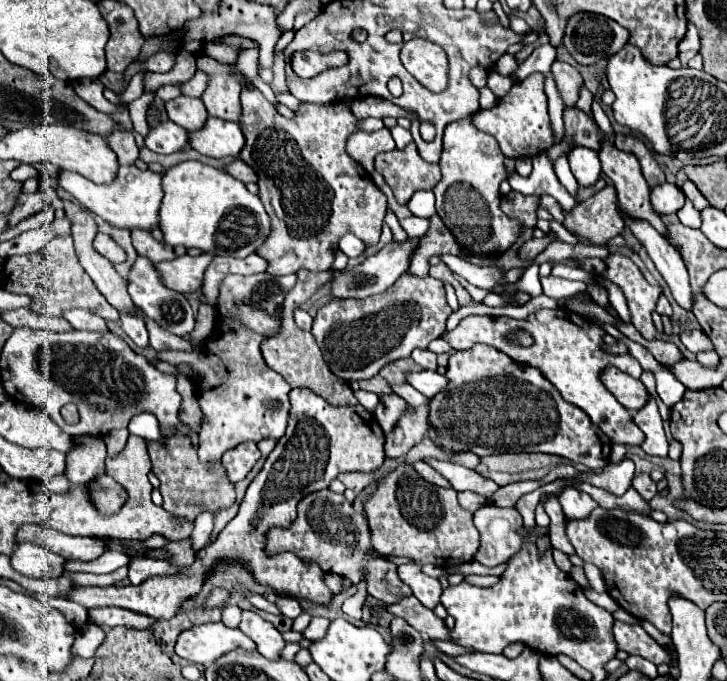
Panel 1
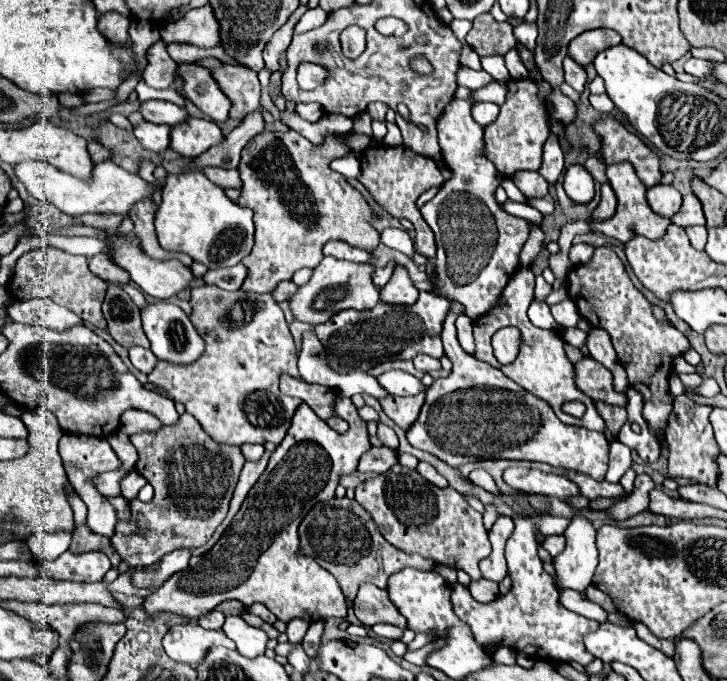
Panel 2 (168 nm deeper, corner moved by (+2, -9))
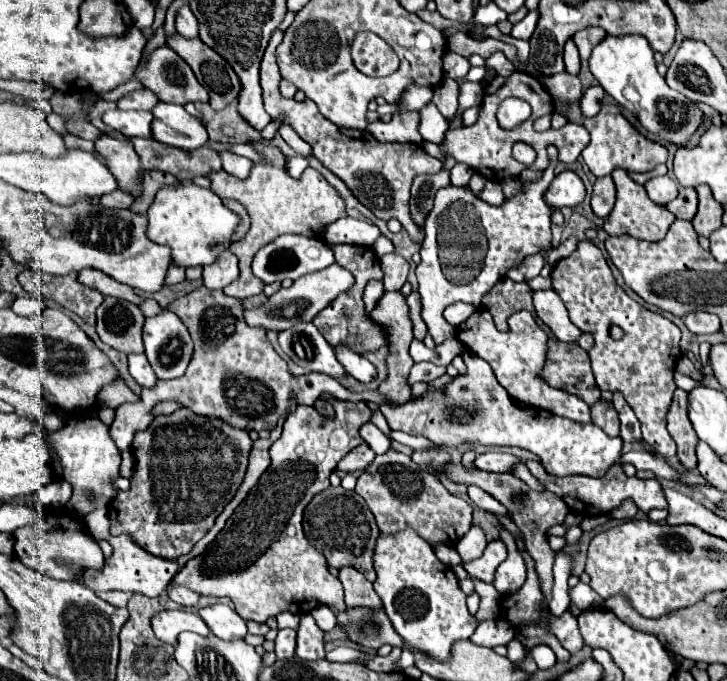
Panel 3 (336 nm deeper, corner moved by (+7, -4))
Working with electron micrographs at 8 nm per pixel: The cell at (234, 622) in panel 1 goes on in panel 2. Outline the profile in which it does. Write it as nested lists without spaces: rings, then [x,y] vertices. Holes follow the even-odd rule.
[[[211,609],[211,611],[201,613],[195,623],[199,623],[205,629],[221,629],[223,621],[225,621],[225,615],[221,611],[217,611],[217,609]]]

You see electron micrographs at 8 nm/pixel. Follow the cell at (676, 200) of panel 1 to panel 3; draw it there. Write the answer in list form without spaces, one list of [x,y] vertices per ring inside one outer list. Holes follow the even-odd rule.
[[[658,176],[644,184],[648,198],[660,206],[666,206],[678,196],[678,184],[670,176]]]

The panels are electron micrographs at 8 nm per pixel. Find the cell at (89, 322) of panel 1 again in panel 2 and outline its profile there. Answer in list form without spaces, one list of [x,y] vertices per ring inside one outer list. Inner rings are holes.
[[[31,299],[31,301],[15,301],[13,307],[7,309],[9,319],[25,325],[41,325],[55,331],[65,331],[65,327],[73,327],[81,323],[77,315],[69,309],[53,303],[51,299]]]

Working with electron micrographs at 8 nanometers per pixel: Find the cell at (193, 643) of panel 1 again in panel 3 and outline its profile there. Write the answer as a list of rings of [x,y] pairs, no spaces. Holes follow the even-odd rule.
[[[166,610],[166,612],[158,612],[152,618],[152,630],[156,634],[156,638],[160,638],[166,644],[176,646],[176,638],[180,632],[196,632],[202,636],[212,634],[206,626],[206,622],[194,614],[194,612],[186,612],[186,610]]]

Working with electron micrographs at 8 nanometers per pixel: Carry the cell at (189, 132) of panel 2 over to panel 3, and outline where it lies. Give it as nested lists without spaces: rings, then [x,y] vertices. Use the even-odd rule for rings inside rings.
[[[160,102],[152,110],[152,114],[154,114],[152,122],[154,140],[180,150],[196,150],[208,142],[208,132],[204,122],[188,114],[184,106]]]

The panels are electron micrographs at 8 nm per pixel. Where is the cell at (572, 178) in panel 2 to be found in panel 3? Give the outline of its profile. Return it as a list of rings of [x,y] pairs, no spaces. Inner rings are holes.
[[[562,170],[560,174],[556,174],[556,178],[552,180],[550,188],[544,194],[546,202],[554,208],[562,208],[562,206],[574,208],[584,200],[584,196],[586,196],[584,182],[574,170]]]

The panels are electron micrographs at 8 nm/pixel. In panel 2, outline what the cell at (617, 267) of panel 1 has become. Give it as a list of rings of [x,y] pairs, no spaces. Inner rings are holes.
[[[597,247],[593,257],[589,259],[589,263],[573,265],[569,275],[567,275],[567,293],[575,301],[575,305],[579,309],[579,315],[591,327],[599,327],[599,329],[605,329],[609,333],[609,337],[613,341],[613,347],[617,351],[617,361],[627,371],[629,387],[637,389],[643,395],[643,417],[645,417],[649,429],[657,435],[659,445],[661,445],[661,453],[665,453],[665,445],[661,443],[661,433],[667,427],[667,419],[673,411],[673,401],[675,401],[675,396],[671,395],[671,391],[669,391],[669,376],[673,373],[673,359],[677,355],[683,355],[687,349],[691,349],[687,337],[681,331],[677,331],[671,323],[663,323],[653,315],[651,303],[633,287],[629,275],[625,273],[625,267],[623,267],[621,259],[611,249]]]

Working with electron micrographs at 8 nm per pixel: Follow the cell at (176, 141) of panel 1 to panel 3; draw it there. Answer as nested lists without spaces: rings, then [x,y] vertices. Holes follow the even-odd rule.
[[[108,110],[102,120],[124,136],[152,136],[152,112],[124,112],[124,110]]]

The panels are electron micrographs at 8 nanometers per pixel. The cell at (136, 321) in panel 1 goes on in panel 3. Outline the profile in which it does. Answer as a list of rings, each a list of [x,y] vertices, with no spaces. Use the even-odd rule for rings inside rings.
[[[130,354],[128,356],[128,370],[130,370],[130,376],[140,386],[154,386],[156,384],[156,374],[154,374],[148,358],[144,358],[144,354]]]

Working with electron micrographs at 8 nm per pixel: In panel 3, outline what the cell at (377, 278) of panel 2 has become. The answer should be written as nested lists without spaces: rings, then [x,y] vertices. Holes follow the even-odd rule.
[[[370,280],[368,286],[364,288],[364,304],[366,304],[366,312],[370,312],[378,298],[384,294],[384,286],[382,286],[382,280]]]

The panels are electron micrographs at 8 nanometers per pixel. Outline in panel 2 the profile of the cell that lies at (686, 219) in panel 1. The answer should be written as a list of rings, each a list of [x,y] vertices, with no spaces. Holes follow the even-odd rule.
[[[687,227],[685,229],[687,231],[687,235],[689,235],[689,239],[691,239],[691,245],[695,247],[695,249],[705,249],[705,243],[707,243],[707,229],[705,227]]]

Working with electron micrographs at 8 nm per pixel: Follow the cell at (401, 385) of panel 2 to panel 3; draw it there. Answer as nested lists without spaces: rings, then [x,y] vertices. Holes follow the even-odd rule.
[[[338,346],[334,352],[336,352],[336,358],[340,360],[340,364],[346,368],[346,372],[348,372],[350,376],[354,376],[358,382],[368,384],[368,382],[376,380],[376,376],[378,376],[378,374],[376,374],[376,366],[370,364],[364,356],[352,352],[352,350],[346,348],[346,346]]]

